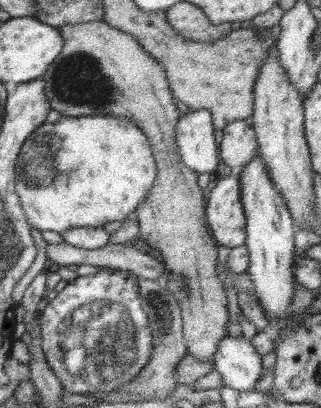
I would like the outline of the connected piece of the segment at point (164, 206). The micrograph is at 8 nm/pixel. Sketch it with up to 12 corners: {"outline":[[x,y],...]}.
{"outline":[[103,19],[63,25],[43,76],[61,117],[128,117],[155,160],[135,208],[190,355],[226,296],[166,71]]}

